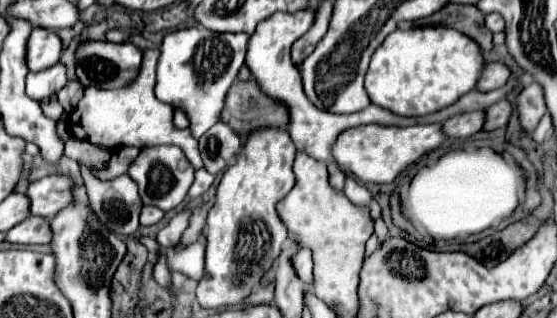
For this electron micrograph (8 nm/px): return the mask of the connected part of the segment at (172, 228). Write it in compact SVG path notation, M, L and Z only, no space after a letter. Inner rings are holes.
M183 210L179 212L159 234L157 234L157 242L161 248L169 248L169 246L175 246L179 240L181 240L181 234L185 232L187 228L187 222L189 222L189 216L191 212L189 210Z

